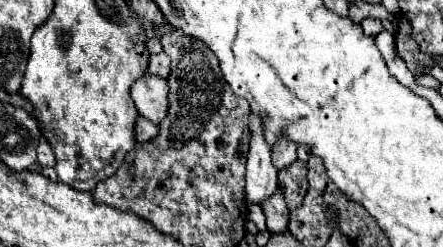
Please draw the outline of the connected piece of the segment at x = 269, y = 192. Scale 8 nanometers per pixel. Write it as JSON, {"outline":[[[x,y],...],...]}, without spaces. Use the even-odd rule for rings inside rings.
{"outline":[[[251,114],[251,148],[247,154],[247,202],[265,202],[277,192],[277,168],[271,164],[271,148],[263,142],[259,118]]]}

